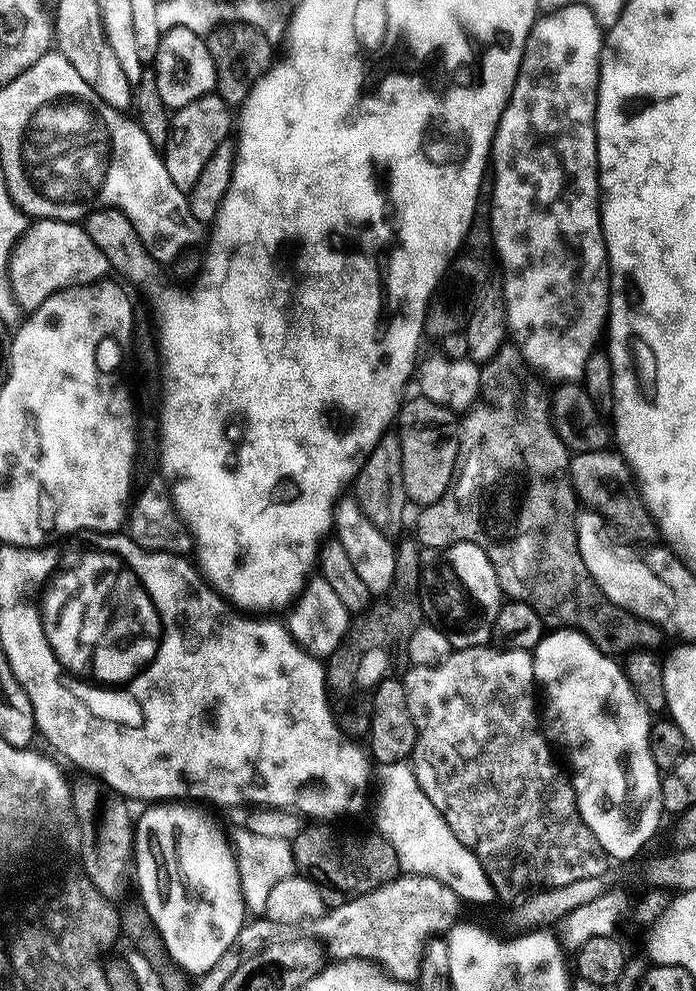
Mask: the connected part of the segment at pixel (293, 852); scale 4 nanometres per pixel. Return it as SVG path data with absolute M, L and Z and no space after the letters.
M332 824L301 827L290 842L290 855L296 859L299 875L315 880L321 886L329 884L337 888L344 898L364 895L401 875L398 854L386 837L375 830L351 832Z

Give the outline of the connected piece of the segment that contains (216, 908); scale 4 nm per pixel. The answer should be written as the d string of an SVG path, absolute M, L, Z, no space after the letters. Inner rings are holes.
M156 802L149 803L143 809L139 819L134 824L134 880L136 876L136 884L140 887L139 903L146 906L146 910L150 914L150 918L154 922L154 926L158 930L158 934L164 940L168 953L172 955L172 960L180 965L185 972L189 974L206 973L222 954L233 947L239 938L239 932L246 923L246 909L244 907L243 894L240 892L240 874L236 865L236 853L233 845L228 845L228 840L199 812L196 808L191 808L188 804L180 804L184 802L168 802L168 812L164 812L164 828L156 828Z

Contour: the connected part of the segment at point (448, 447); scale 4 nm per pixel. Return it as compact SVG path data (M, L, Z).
M405 399L398 413L398 435L402 446L402 482L413 505L427 506L438 502L452 485L460 449L460 429L457 413L428 399L417 399Z

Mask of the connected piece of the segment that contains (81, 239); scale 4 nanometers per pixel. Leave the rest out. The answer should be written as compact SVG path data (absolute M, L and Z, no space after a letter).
M36 220L25 227L12 247L8 258L8 286L20 312L31 314L42 306L42 302L46 302L46 298L65 287L75 272L81 272L84 278L100 278L109 268L102 250L94 246L90 234L79 223L70 220Z

